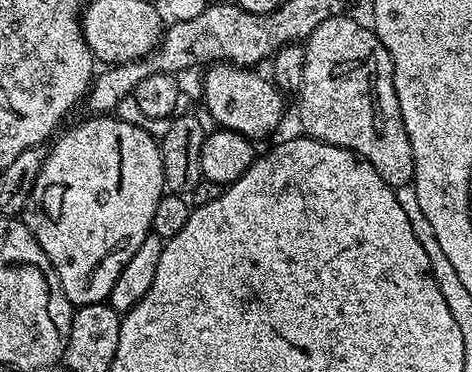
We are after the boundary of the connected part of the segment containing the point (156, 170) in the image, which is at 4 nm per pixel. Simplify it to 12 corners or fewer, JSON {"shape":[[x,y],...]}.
{"shape":[[102,113],[45,152],[24,212],[75,308],[109,300],[166,191]]}

